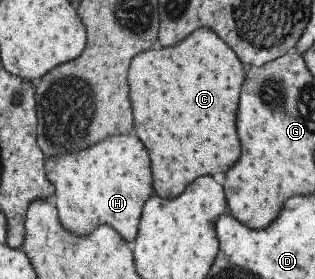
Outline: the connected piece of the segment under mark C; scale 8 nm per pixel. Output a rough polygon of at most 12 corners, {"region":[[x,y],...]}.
{"region":[[213,31],[135,55],[153,191],[239,157],[243,67]]}

